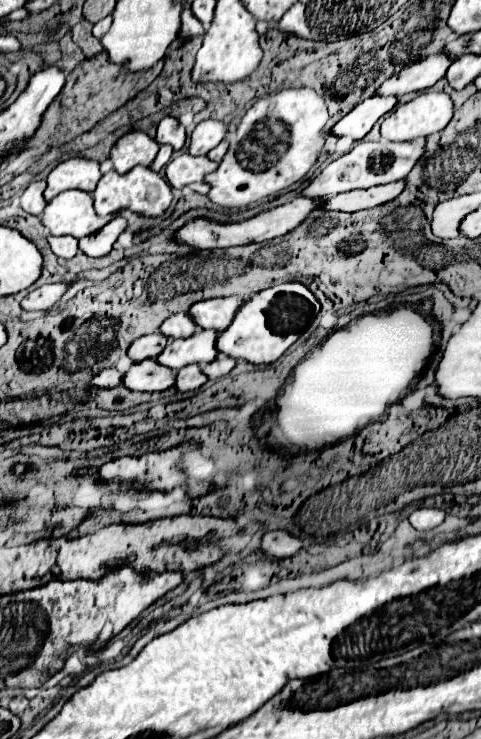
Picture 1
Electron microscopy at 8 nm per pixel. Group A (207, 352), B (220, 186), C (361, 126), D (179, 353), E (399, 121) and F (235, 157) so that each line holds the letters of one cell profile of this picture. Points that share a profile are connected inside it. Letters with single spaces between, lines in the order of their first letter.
A D
B F
C
E

